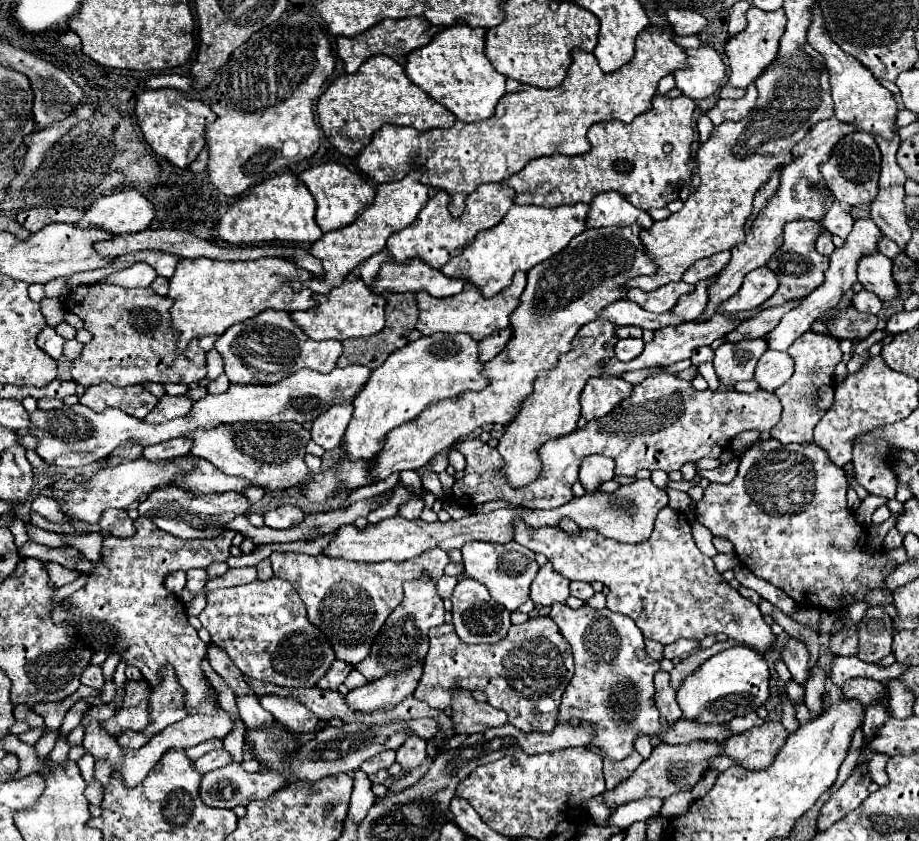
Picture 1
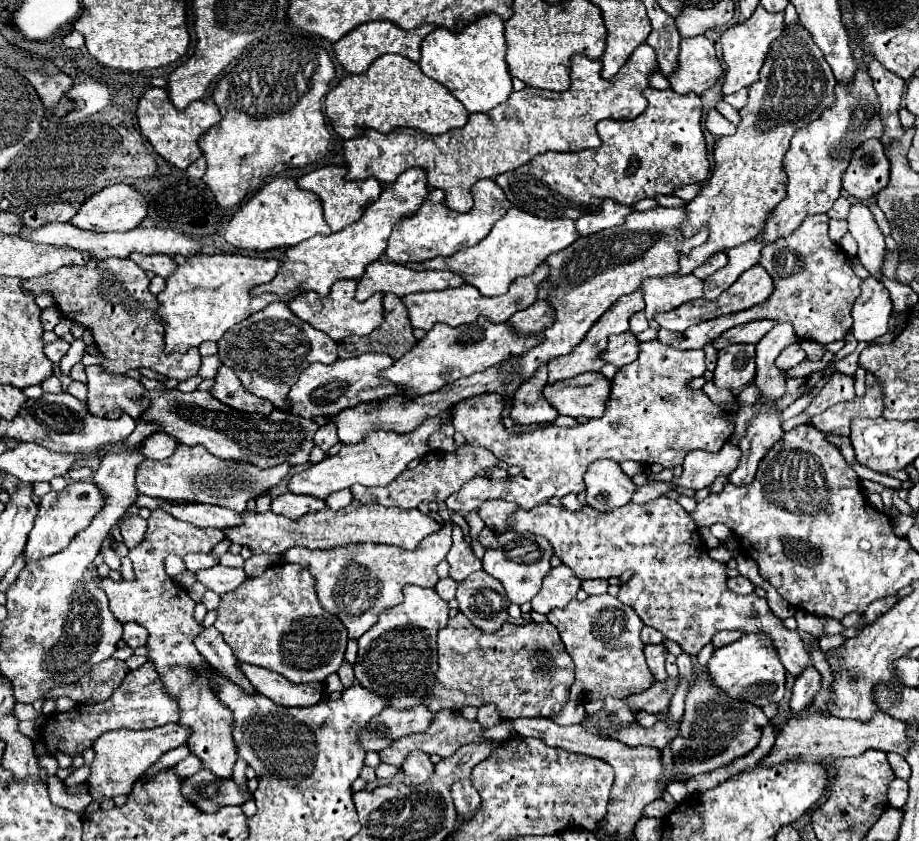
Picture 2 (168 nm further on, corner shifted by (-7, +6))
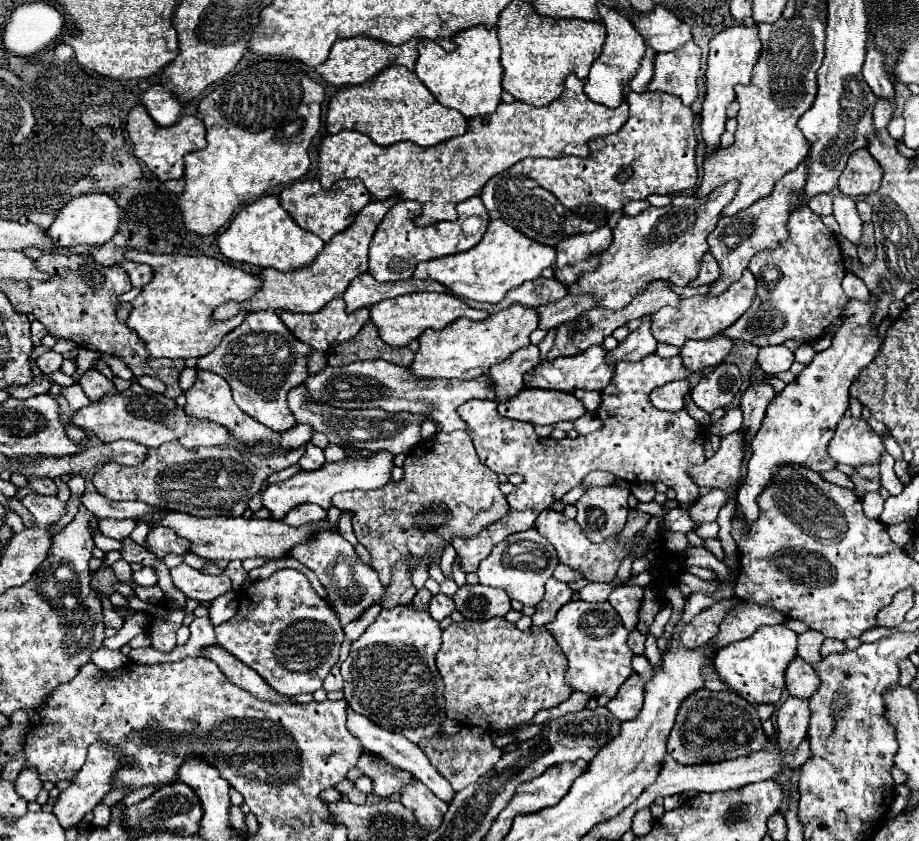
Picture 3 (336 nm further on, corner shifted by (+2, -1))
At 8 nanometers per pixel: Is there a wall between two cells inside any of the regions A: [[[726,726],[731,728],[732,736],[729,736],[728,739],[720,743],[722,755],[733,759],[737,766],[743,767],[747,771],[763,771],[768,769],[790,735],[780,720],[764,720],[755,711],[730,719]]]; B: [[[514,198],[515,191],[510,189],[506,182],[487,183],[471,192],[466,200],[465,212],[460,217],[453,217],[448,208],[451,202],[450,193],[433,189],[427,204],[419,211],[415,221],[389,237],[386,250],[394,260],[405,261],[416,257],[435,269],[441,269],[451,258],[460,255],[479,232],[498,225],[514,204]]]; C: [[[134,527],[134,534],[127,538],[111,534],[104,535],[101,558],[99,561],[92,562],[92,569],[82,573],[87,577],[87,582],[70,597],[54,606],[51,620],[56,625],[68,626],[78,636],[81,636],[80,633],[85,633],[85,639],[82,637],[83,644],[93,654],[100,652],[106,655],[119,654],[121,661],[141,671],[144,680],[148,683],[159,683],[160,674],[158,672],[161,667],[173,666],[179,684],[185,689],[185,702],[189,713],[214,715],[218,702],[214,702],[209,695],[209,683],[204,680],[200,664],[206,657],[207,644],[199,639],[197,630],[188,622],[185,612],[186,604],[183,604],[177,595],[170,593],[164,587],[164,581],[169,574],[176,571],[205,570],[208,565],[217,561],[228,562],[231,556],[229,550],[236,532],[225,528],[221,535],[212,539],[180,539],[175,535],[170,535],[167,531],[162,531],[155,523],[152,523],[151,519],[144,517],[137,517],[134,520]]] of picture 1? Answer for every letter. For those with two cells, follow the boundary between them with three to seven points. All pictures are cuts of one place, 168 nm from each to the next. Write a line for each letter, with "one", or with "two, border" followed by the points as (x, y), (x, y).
A: two, border (767, 721), (749, 728), (732, 734)
B: one
C: one

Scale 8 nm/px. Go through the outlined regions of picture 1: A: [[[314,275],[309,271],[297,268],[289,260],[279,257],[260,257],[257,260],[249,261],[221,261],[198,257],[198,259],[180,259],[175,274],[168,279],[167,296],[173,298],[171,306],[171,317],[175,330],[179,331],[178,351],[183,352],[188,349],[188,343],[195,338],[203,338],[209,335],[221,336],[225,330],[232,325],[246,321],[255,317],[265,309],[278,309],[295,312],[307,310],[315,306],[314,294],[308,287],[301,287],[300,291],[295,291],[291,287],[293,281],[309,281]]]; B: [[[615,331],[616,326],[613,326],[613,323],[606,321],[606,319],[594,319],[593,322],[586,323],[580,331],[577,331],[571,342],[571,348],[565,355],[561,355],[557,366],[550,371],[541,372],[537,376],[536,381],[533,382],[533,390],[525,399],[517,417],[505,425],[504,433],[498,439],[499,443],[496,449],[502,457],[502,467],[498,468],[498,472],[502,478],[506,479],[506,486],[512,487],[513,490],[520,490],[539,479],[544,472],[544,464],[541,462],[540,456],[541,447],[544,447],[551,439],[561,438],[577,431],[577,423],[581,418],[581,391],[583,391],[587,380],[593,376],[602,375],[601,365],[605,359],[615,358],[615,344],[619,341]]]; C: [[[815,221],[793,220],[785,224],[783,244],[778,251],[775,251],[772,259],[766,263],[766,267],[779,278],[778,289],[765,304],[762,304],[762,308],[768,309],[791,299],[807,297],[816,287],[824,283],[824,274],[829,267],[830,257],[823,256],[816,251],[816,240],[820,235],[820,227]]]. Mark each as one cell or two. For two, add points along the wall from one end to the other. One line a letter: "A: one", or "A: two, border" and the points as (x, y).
A: one
B: one
C: one

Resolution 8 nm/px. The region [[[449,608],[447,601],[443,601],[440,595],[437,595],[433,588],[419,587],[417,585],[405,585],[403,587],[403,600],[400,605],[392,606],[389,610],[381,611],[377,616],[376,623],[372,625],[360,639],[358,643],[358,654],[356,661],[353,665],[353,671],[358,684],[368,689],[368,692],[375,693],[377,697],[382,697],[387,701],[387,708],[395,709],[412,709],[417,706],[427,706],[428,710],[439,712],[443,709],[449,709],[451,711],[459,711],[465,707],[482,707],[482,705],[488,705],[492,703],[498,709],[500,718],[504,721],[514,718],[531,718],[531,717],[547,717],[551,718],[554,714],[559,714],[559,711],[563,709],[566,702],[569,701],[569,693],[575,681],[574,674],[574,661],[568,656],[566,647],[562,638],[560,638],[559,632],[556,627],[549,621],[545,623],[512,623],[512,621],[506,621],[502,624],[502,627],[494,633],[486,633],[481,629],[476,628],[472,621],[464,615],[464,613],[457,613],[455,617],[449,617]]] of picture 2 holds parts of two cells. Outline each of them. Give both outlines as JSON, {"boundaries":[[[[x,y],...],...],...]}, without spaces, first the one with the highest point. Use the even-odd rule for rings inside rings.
{"boundaries":[[[[405,585],[403,600],[400,605],[381,611],[376,623],[372,625],[358,643],[358,654],[353,665],[353,671],[358,684],[387,701],[387,708],[412,709],[417,706],[427,706],[428,696],[434,691],[436,672],[439,669],[437,654],[437,634],[449,619],[447,601],[443,601],[433,588]]],[[[457,613],[455,617],[449,617],[447,625],[440,629],[440,632],[437,634],[437,654],[438,654],[438,663],[439,669],[436,672],[436,683],[434,691],[430,693],[427,700],[428,710],[434,712],[439,712],[443,709],[449,709],[451,711],[459,711],[465,707],[482,707],[482,705],[488,705],[492,703],[498,709],[500,713],[500,718],[504,721],[507,719],[514,718],[531,718],[531,717],[547,717],[551,718],[554,714],[559,714],[559,711],[563,709],[566,702],[569,701],[569,693],[572,688],[573,682],[575,681],[574,674],[574,661],[568,656],[566,647],[562,638],[560,638],[559,632],[556,630],[556,627],[552,625],[549,621],[545,623],[535,623],[535,621],[530,621],[530,623],[512,623],[512,621],[506,621],[502,624],[502,627],[494,633],[486,633],[481,631],[481,629],[476,628],[472,621],[464,615],[464,613]]]]}

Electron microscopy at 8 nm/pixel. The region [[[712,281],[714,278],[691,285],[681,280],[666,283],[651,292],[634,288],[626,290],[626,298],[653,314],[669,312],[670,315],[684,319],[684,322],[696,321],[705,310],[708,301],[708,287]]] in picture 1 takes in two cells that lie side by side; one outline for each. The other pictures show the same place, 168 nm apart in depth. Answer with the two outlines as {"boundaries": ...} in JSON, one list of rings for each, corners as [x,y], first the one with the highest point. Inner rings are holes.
{"boundaries":[[[[714,278],[696,283],[694,291],[681,296],[675,306],[668,311],[670,315],[684,319],[684,322],[696,321],[705,310],[708,301],[708,287],[712,281],[714,281]]],[[[670,282],[662,285],[655,291],[646,292],[642,289],[634,288],[626,290],[626,298],[631,299],[639,305],[639,307],[650,311],[653,314],[668,313],[675,306],[677,300],[688,293],[692,293],[696,285],[679,282]]]]}

